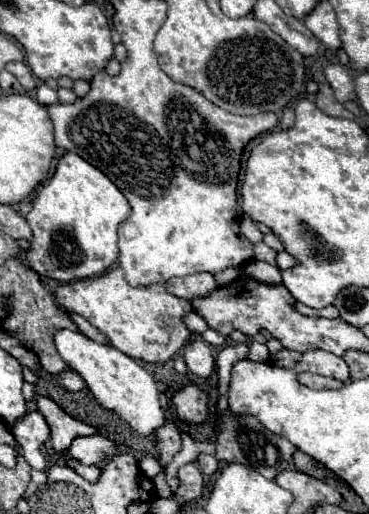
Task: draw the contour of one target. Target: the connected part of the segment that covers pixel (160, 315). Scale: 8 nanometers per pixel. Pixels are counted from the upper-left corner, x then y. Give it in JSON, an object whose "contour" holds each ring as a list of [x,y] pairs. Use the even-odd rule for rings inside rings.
{"contour":[[[120,267],[110,268],[99,276],[60,284],[54,296],[66,312],[84,316],[108,338],[114,348],[134,360],[162,364],[176,356],[192,336],[192,332],[184,324],[184,318],[192,312],[192,304],[188,300],[176,298],[166,292],[166,284],[162,282],[146,288],[132,288],[124,280]]]}

